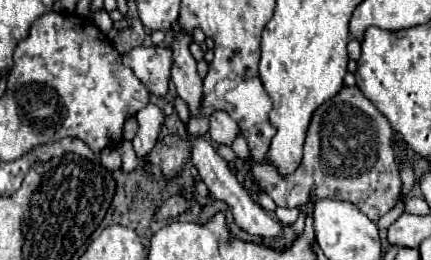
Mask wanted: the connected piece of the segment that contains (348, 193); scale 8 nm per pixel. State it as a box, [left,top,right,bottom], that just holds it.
[251,86,401,222]

